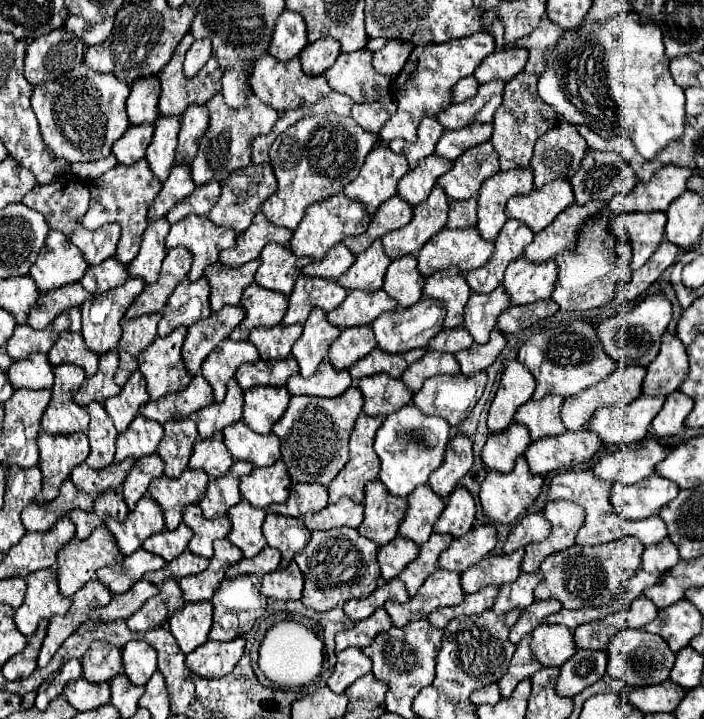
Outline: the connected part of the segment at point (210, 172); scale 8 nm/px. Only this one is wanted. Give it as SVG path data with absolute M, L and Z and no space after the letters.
M249 93L247 97L247 107L241 109L233 109L227 107L223 103L223 95L215 95L215 99L207 101L209 107L209 129L203 135L201 143L199 143L199 151L191 163L191 173L193 173L193 181L197 183L209 183L211 179L215 181L223 181L231 171L247 167L251 163L251 141L261 135L261 133L269 133L277 121L277 111L271 105L261 103L255 93Z

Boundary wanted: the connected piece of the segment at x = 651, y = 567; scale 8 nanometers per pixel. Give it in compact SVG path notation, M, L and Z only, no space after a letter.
M663 539L657 545L649 545L643 553L643 563L641 567L651 573L651 575L665 575L667 571L671 571L675 565L679 563L679 553L677 547L671 543L671 539Z

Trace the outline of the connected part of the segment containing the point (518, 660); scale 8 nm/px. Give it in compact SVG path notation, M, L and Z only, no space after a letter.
M525 635L525 637L517 643L517 651L513 653L511 667L509 667L507 673L499 679L499 687L501 687L501 695L503 695L503 697L509 697L519 681L531 677L533 673L537 673L537 671L541 669L541 665L533 659L533 653L531 653L531 649L529 649L529 641L531 641L531 635Z

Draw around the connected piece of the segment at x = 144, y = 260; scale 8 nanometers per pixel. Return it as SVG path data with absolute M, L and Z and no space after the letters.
M155 219L149 221L149 227L143 233L141 241L141 251L139 255L129 263L129 277L141 277L145 283L155 283L159 279L161 263L167 255L165 249L165 237L171 225L167 219Z

